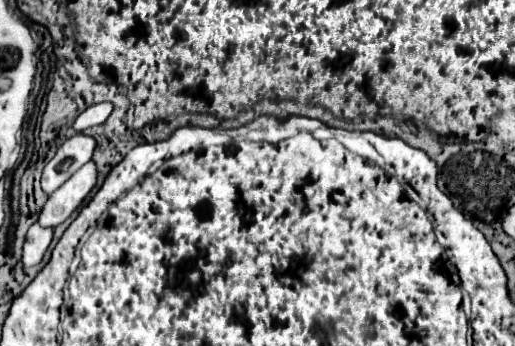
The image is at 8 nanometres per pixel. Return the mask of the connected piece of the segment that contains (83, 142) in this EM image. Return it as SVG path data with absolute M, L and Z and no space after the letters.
M76 134L68 138L56 152L56 156L44 166L42 172L42 190L46 194L52 194L56 188L60 188L78 168L82 168L94 152L94 138L86 134Z

